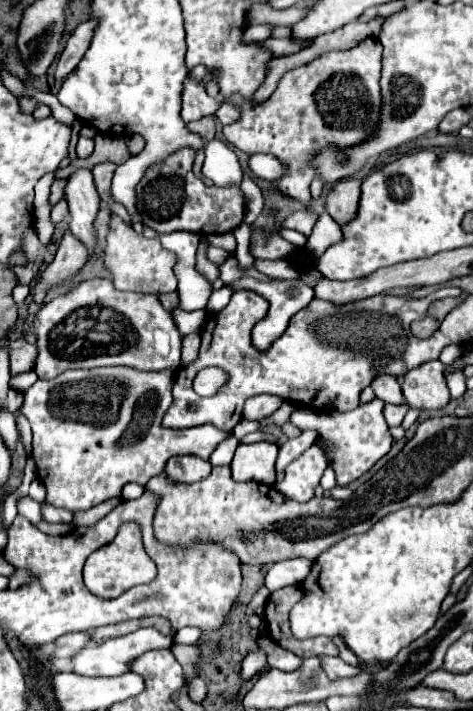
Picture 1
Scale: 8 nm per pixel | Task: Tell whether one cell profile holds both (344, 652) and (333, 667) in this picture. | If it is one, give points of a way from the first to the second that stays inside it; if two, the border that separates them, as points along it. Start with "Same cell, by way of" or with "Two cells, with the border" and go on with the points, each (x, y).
Two cells, with the border (338, 657), (341, 658), (343, 662), (346, 662), (347, 664), (354, 666), (355, 668), (362, 668)

